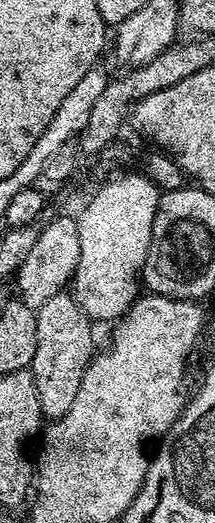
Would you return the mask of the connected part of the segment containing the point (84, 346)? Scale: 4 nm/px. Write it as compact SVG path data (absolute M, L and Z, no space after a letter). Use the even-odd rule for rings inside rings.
M67 290L49 298L49 302L38 308L35 317L37 318L37 354L33 354L29 371L37 386L42 415L54 418L65 414L65 410L73 406L73 398L81 386L83 371L93 359L93 353L96 351L95 340L91 337L93 324L76 302L74 295Z

